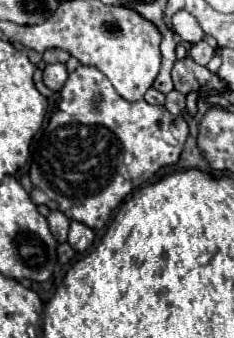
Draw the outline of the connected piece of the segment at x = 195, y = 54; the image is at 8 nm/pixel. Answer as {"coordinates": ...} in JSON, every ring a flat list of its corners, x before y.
{"coordinates":[[205,40,195,42,195,44,191,46,191,50,189,50,189,56,191,56,197,64,201,64,201,66,207,66,207,62,211,60,213,54,215,54,215,50,213,50]]}

